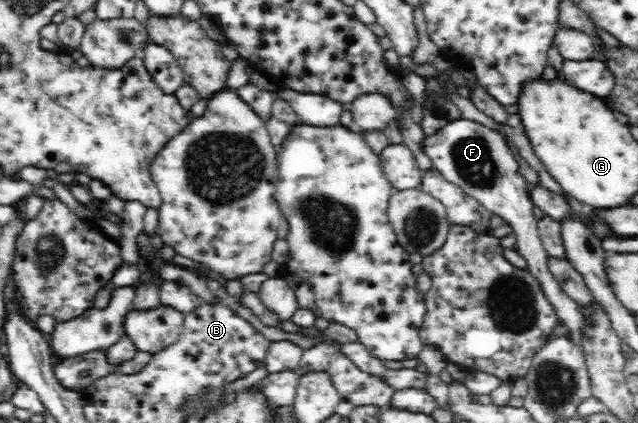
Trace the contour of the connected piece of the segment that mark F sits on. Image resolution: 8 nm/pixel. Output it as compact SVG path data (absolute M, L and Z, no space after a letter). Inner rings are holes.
M467 118L446 122L433 134L423 135L419 147L430 158L432 168L439 170L449 181L459 183L483 206L507 219L513 225L516 250L526 259L527 270L539 282L546 299L551 303L558 322L575 334L584 325L584 315L580 307L561 287L549 269L549 253L543 245L533 215L533 204L526 191L527 181L517 172L518 163L501 134Z

